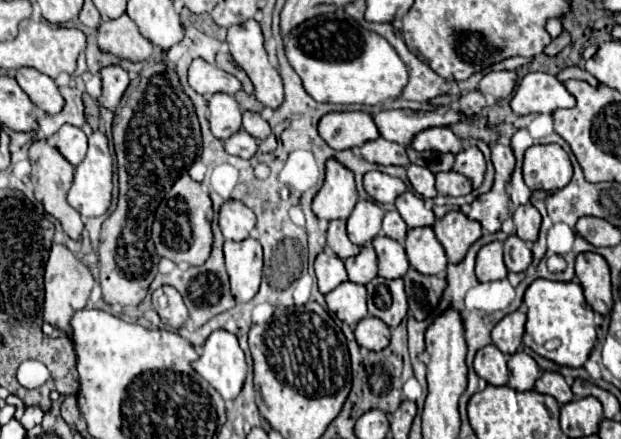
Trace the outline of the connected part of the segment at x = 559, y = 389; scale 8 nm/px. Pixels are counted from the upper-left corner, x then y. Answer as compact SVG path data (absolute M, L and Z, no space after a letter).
M542 371L542 375L536 381L536 391L544 393L544 395L552 395L562 405L572 401L572 397L574 397L574 393L570 391L570 385L556 371Z

